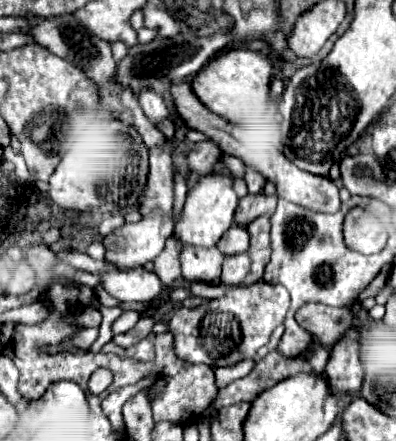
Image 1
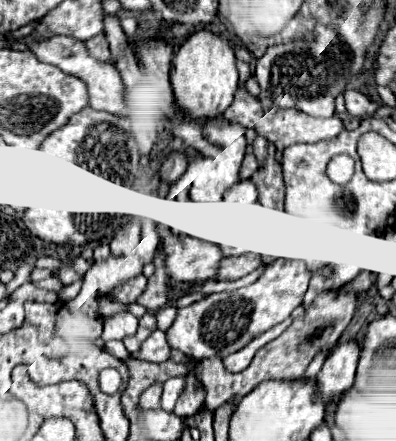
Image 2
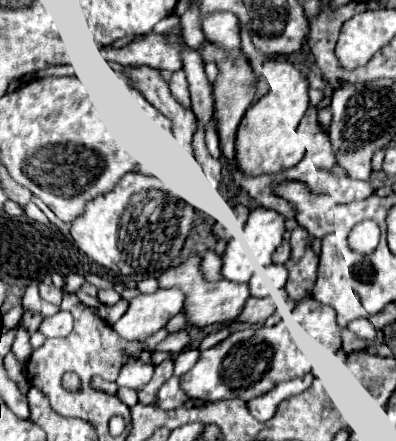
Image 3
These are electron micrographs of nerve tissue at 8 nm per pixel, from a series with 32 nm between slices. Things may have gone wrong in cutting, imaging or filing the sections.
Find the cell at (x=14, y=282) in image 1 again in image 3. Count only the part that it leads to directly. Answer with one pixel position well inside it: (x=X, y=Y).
(x=58, y=325)

